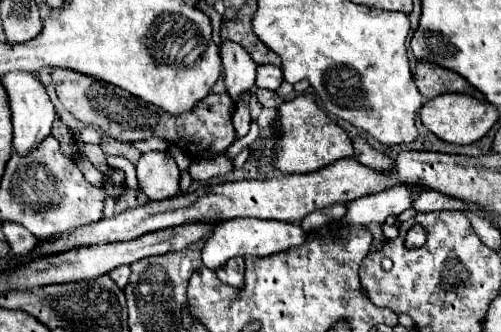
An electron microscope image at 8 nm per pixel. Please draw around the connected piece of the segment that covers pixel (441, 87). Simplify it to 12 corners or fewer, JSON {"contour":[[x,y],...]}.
{"contour":[[416,64],[414,80],[426,98],[456,92],[484,100],[452,70]]}

